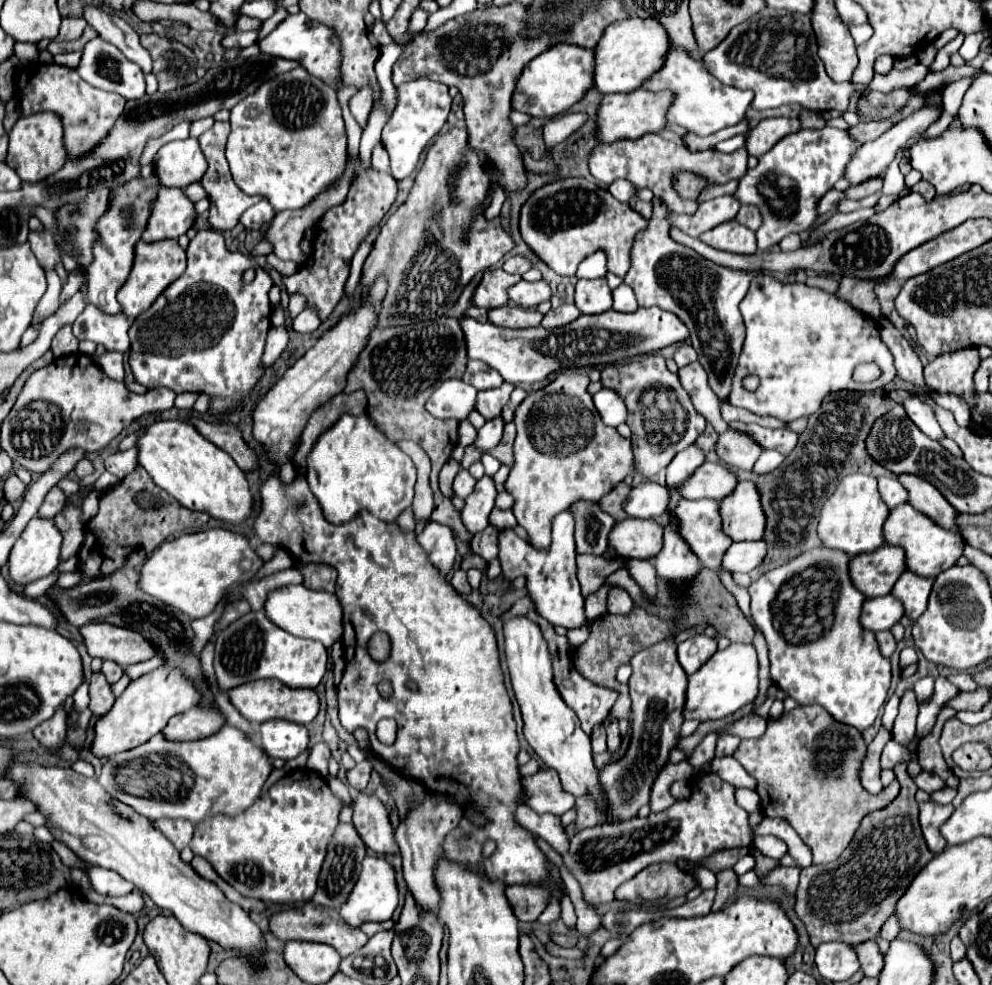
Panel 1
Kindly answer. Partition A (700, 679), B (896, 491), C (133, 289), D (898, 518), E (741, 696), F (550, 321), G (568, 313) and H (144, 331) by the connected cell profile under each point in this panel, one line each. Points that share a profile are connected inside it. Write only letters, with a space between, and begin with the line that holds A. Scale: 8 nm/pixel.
A E
B
C
D
F G
H

